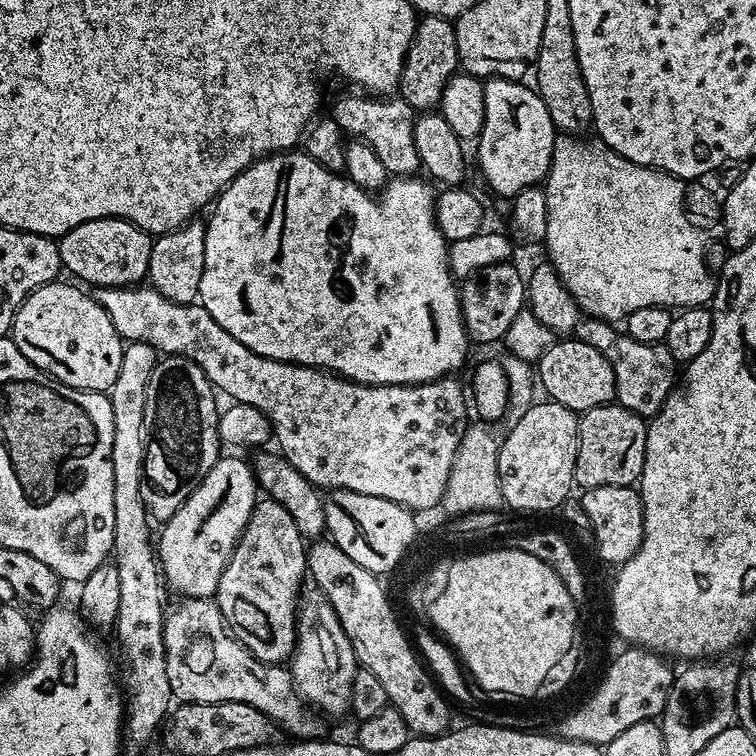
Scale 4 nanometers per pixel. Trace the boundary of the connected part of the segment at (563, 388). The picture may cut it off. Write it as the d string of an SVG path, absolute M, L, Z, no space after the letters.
M575 338L557 339L540 355L538 384L542 392L545 392L545 397L577 414L583 414L603 404L611 404L616 398L616 379L608 359L594 346Z

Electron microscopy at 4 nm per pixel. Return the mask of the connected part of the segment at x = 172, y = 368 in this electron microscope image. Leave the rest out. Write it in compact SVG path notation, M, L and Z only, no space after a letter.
M165 355L157 359L154 374L150 374L150 386L146 386L146 414L144 415L144 431L146 439L142 459L142 502L148 509L153 521L169 520L180 509L182 502L190 498L190 494L202 482L202 478L216 464L222 455L222 445L218 434L218 407L212 383L206 378L202 366L196 364L191 355Z

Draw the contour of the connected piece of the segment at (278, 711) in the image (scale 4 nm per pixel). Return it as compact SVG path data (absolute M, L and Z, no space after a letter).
M184 598L176 609L164 617L164 649L166 650L166 678L170 678L170 690L177 701L185 704L217 704L218 702L246 702L254 710L262 710L277 725L289 732L289 737L311 740L319 737L325 721L306 703L296 690L291 671L280 664L268 664L232 635L224 622L220 607L212 598Z

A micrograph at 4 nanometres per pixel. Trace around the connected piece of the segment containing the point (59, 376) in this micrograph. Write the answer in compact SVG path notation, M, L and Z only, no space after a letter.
M53 282L34 290L22 302L12 323L10 339L16 343L18 350L31 364L47 372L55 380L61 380L71 388L81 388L84 392L107 393L114 386L114 378L118 378L118 369L122 366L122 354L125 341L121 340L118 330L114 330L114 322L106 314L106 310L97 302L95 295L83 292L83 287L72 284Z

